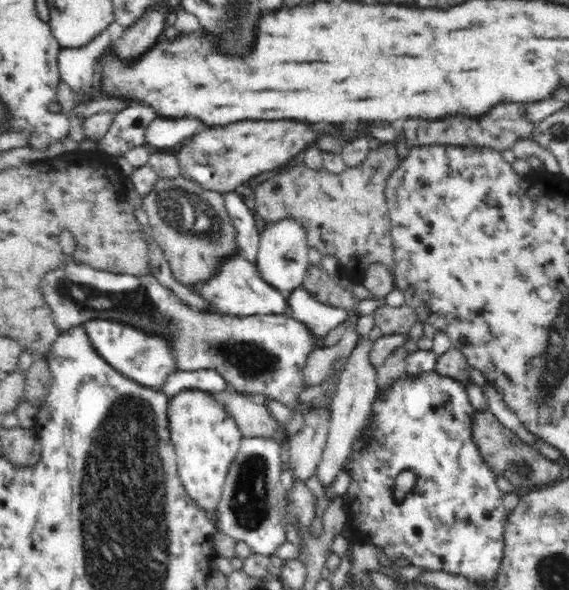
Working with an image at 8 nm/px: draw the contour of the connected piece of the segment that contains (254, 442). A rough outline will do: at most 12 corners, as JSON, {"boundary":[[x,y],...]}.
{"boundary":[[243,437],[216,527],[250,553],[286,542],[281,440]]}

